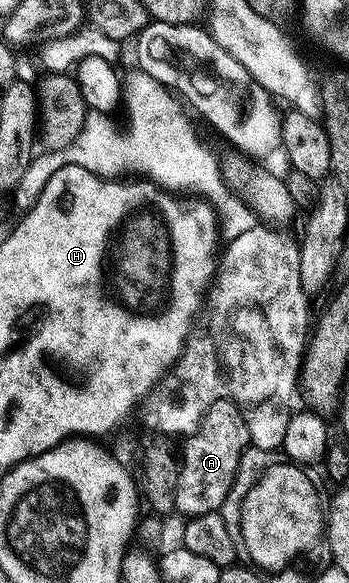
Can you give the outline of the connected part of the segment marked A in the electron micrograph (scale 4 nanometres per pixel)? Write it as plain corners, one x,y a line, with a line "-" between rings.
228,400
213,403
206,410
206,416
198,426
196,434
189,436
185,443
186,448
181,448
180,451
174,506
179,512
182,510
183,516
186,517
219,512
228,497
229,490
233,488
242,451
252,443
250,423
243,408

